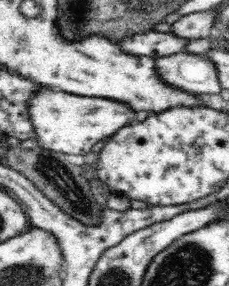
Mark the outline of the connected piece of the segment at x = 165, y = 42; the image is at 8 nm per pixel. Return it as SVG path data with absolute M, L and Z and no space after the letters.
M150 30L145 33L124 35L120 40L116 41L116 45L120 47L124 54L158 59L182 52L181 48L188 42L189 40L180 40L169 32L157 33Z

